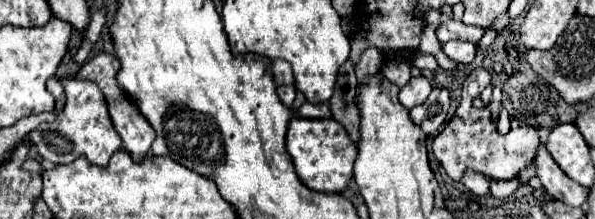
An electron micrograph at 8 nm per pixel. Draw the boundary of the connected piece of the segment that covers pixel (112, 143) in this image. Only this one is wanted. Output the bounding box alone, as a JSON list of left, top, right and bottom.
[29,77,121,167]

